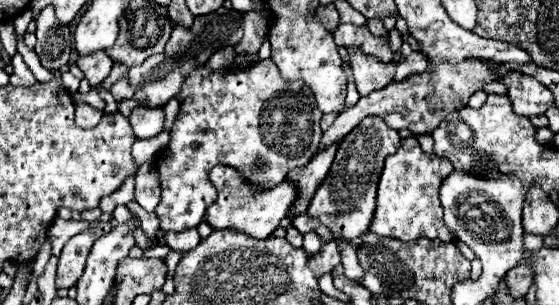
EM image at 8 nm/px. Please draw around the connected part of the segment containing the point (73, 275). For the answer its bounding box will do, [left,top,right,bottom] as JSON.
[56,230,104,288]

